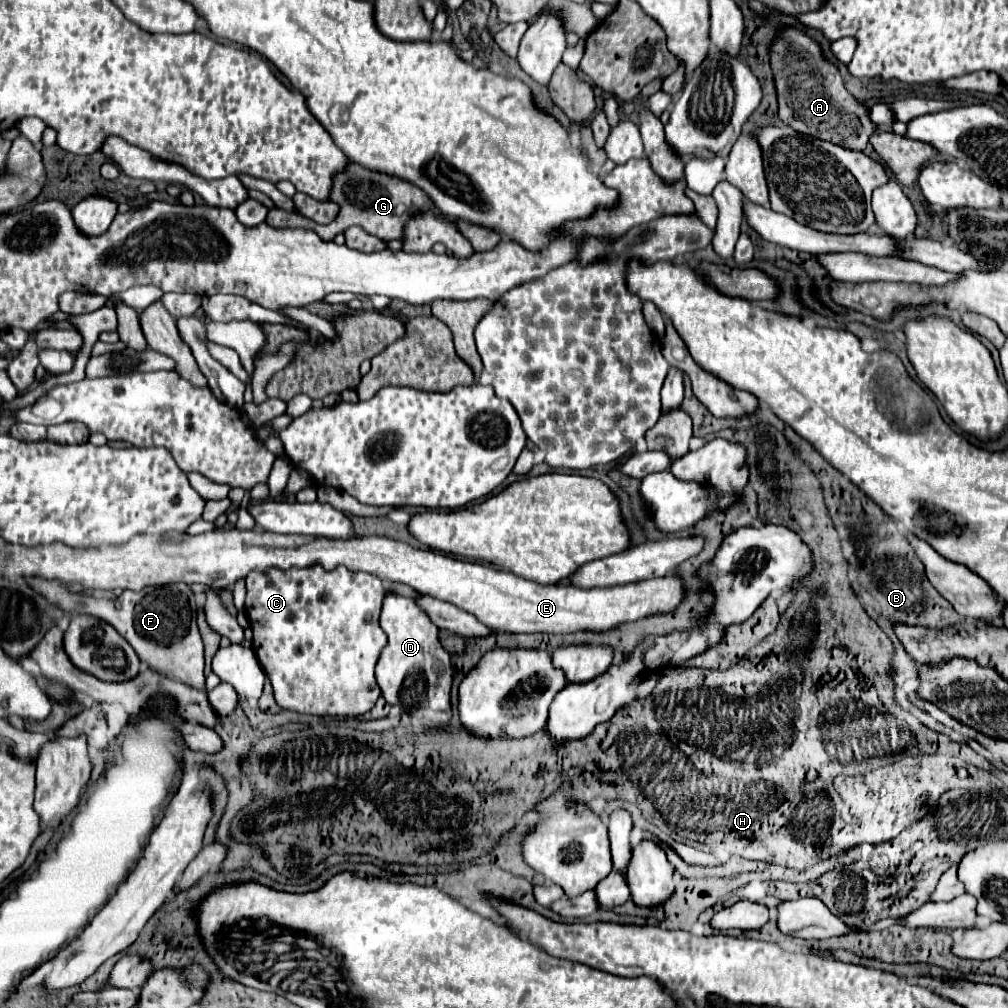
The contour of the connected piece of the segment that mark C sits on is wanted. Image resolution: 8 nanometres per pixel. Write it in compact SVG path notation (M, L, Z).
M309 565L303 569L287 569L281 571L277 567L271 567L269 571L251 571L245 579L247 583L247 597L245 597L245 613L249 617L251 629L253 629L253 651L265 669L273 691L275 691L275 701L281 709L287 711L297 711L297 713L309 713L309 715L339 715L339 717L359 717L365 715L381 695L377 683L375 683L375 663L387 645L387 635L379 625L379 613L383 607L383 599L387 595L387 589L383 587L381 579L375 575L369 575L365 571L349 571L347 567L335 567L333 571L323 569L321 565Z

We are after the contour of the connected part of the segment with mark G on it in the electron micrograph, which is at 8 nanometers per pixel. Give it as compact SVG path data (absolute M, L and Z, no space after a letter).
M351 163L349 171L345 171L345 175L337 175L337 187L333 187L333 201L339 203L341 209L339 209L337 219L331 221L329 225L315 227L315 221L305 219L299 213L289 213L289 211L283 211L283 209L277 209L277 207L269 211L267 223L271 227L303 227L303 229L311 229L325 241L331 241L337 233L343 233L351 225L359 225L367 233L371 233L371 235L375 235L375 237L379 237L383 241L389 241L389 239L401 239L403 225L405 225L405 219L409 215L415 215L417 211L433 207L429 197L421 189L413 187L411 183L405 183L401 179L393 179L389 175L377 175L373 171L365 171L357 163Z

